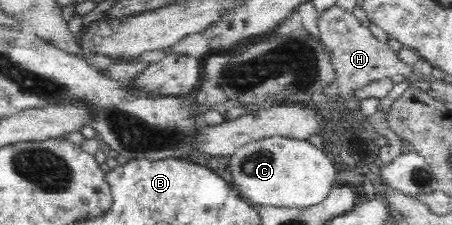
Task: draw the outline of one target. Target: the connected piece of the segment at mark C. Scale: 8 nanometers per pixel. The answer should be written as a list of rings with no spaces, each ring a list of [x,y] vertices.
[[[283,136],[266,137],[242,145],[230,157],[229,171],[233,175],[232,183],[237,187],[237,193],[241,197],[249,203],[277,208],[307,208],[321,203],[334,188],[335,173],[338,172],[326,149],[319,149],[305,139]]]

